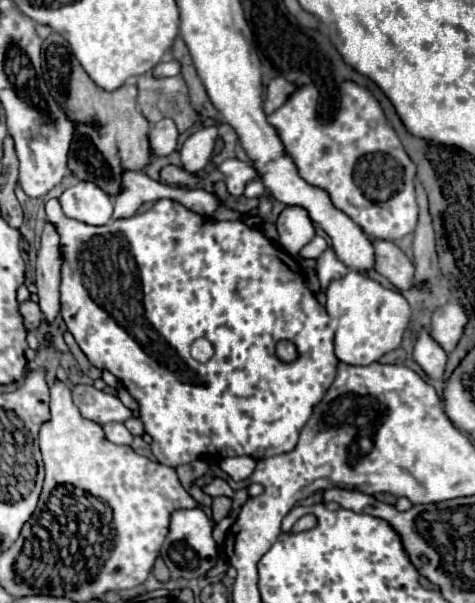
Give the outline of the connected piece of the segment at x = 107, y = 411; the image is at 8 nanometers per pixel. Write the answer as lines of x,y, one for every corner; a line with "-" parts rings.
86,384
72,386
72,396
80,414
98,424
126,422
132,416
132,410
128,410
118,396
96,390
94,386
86,386

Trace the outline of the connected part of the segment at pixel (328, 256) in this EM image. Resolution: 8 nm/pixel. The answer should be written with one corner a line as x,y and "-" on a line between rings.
328,248
328,250
316,260
316,274
318,274
318,280
320,280
322,290
326,290
326,286
328,286
334,278
344,278
348,272
350,272
350,268
336,258
336,254
334,254
332,248

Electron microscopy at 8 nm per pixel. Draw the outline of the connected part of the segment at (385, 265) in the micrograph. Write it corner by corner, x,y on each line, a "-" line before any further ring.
372,238
374,246
374,268
386,276
398,290
406,290
414,286
414,264
408,256
388,240

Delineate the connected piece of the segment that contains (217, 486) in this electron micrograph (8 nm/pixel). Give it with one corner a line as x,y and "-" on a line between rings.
214,478
210,484
206,484
204,488
202,488
206,494
210,494
212,498
214,496
230,496
233,498
234,490
228,486
228,482
226,480
222,480
222,478

